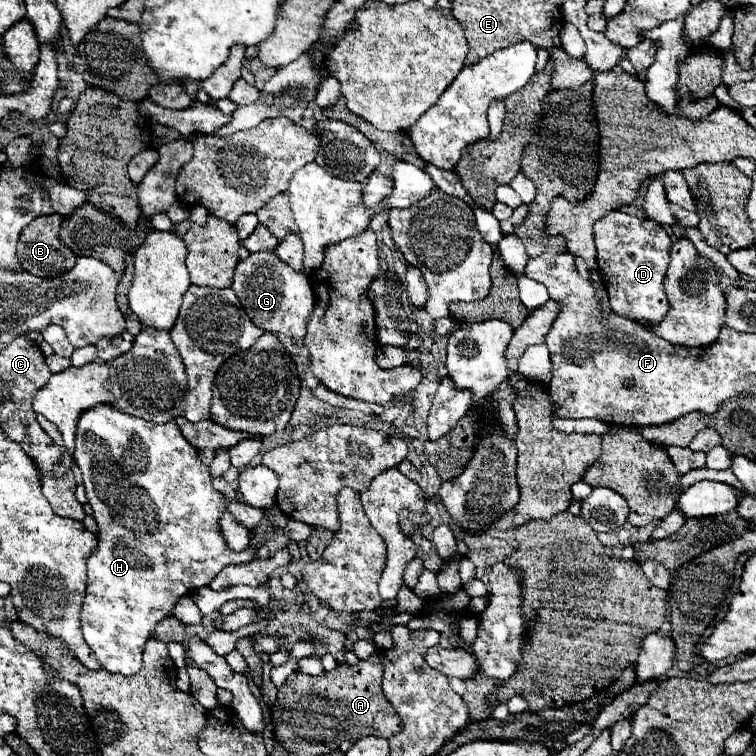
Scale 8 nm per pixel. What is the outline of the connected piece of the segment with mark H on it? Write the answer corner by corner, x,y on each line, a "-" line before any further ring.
96,405
88,411
82,413
80,421
78,421
78,431
76,431
76,451
74,451
74,461
78,463
82,475
84,475
84,489
86,489
86,497
88,503
94,511
94,519
98,525
98,545
92,551
92,555
88,557
88,581
86,581
86,595
84,595
84,603
82,603
82,613
80,613
80,631
84,635
84,641
88,643
88,647
92,649
92,653
96,655
98,663
102,669
110,671
110,673
120,673
120,675
136,675
142,667
142,649
144,643
150,639
156,623
160,623
162,619
166,619
168,615
174,613
174,605
188,595
188,591
200,589
204,585
208,585
226,565
230,563
248,563
254,559
256,555
256,547
248,547
244,551
232,551
222,533
220,533
220,517
226,511
226,499
212,487
212,479
208,473
208,467
198,459
198,451
192,449
192,445
182,437
178,425
174,421
164,423
164,425
156,425
156,423
148,423
144,419
126,415
110,405

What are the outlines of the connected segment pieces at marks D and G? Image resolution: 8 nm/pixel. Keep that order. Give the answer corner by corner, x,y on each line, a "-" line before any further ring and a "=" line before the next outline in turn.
612,211
594,225
598,267
612,311
646,325
658,325
670,309
664,293
664,275
670,263
672,239
664,227
658,231
660,225
651,219
632,217
622,211
=
252,253
248,255
248,259
236,265
232,289
254,325
276,335
288,335
298,341
304,339
306,323
314,305
314,293
306,273
294,271
292,267
282,263
274,253

